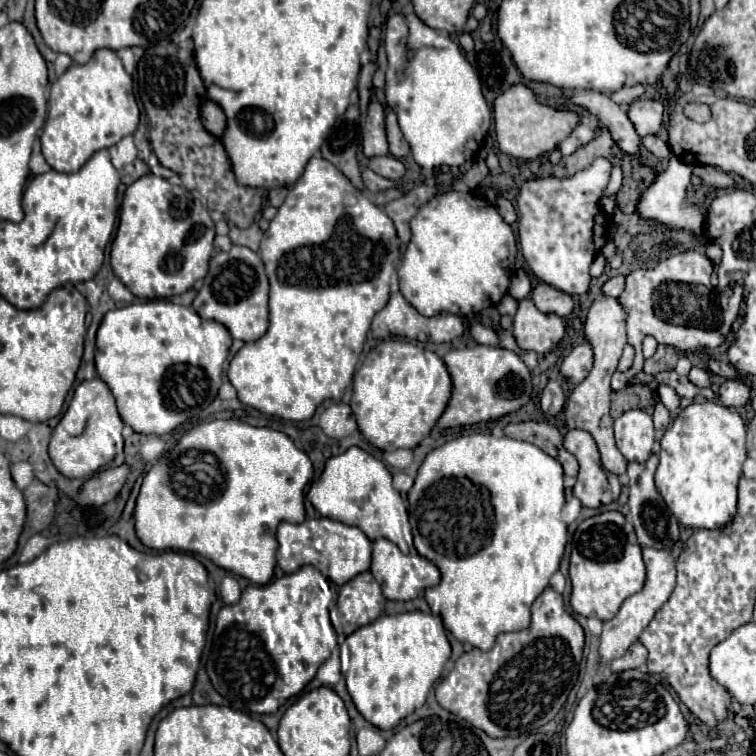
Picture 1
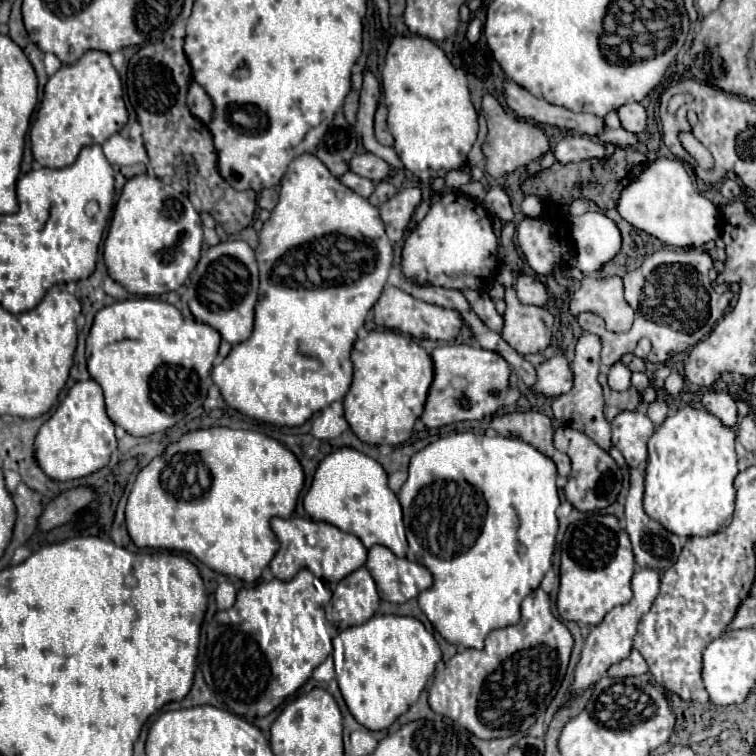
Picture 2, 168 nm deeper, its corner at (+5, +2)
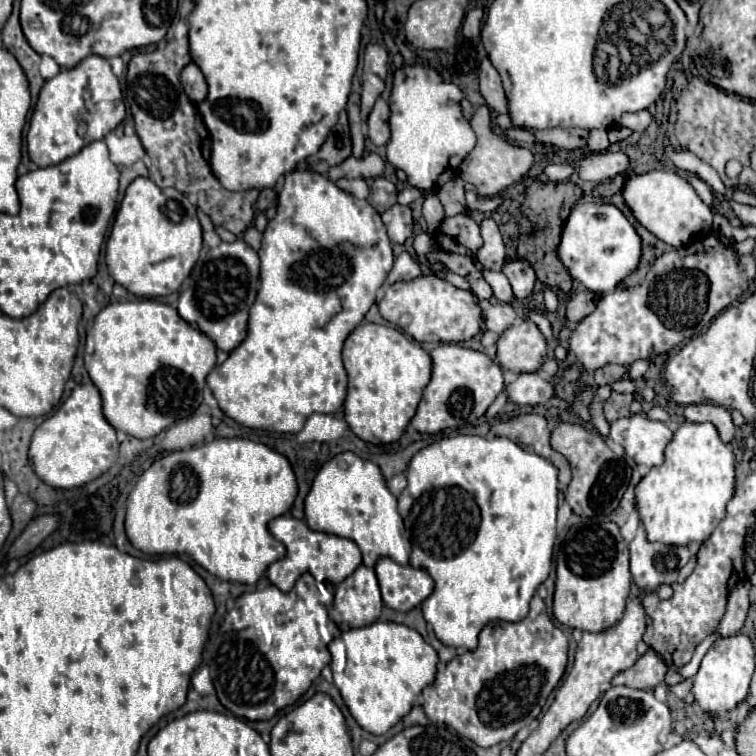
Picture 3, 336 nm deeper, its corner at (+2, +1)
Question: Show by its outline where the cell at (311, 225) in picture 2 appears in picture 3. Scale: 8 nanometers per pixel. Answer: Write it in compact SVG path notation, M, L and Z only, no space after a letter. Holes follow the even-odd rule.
M296 169L296 171L288 173L286 179L284 179L284 185L282 185L282 191L280 191L280 197L278 197L278 213L272 221L268 221L268 227L262 235L262 247L260 247L258 255L260 255L260 261L262 261L262 265L260 265L260 289L258 289L256 301L250 309L246 339L228 355L228 359L220 367L214 367L210 371L210 375L206 377L206 383L212 391L212 395L216 397L220 409L224 411L224 415L234 419L236 423L250 427L250 429L264 429L264 431L274 431L274 433L298 433L312 413L330 415L330 413L336 413L342 407L342 403L346 399L346 383L348 383L348 377L346 377L346 371L344 371L344 365L342 365L344 339L364 319L366 311L376 301L376 291L386 281L386 277L392 269L394 253L392 253L392 245L386 237L386 227L382 225L380 215L374 211L374 207L366 199L356 199L354 195L338 189L330 179L326 179L320 173Z

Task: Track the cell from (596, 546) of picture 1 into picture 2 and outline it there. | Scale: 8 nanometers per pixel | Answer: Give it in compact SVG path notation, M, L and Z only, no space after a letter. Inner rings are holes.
M589 514L569 524L561 548L561 588L557 594L557 612L563 620L595 626L611 608L631 600L635 554L625 528L615 516Z

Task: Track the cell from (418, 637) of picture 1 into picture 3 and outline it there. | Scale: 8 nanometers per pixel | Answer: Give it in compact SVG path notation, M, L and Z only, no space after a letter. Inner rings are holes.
M376 621L366 627L350 629L335 638L328 650L333 684L338 687L356 723L372 735L384 735L408 715L422 689L434 683L438 655L418 631L406 625ZM396 675L402 675L402 687Z

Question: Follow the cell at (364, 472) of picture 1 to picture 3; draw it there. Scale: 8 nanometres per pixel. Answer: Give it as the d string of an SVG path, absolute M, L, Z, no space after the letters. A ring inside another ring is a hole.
M346 451L324 463L304 501L304 515L312 531L354 539L362 551L362 563L366 567L374 567L380 557L390 557L398 565L409 563L411 542L402 535L396 497L388 491L378 465L372 461Z

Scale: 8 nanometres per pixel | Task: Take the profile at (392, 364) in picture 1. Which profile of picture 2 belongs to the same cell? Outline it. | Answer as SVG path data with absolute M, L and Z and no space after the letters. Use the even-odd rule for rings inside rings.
M373 330L363 340L357 340L351 352L353 360L353 384L343 398L345 416L355 432L355 436L367 444L379 446L399 446L407 442L413 434L415 422L421 418L427 394L433 382L433 360L431 356L411 338L405 334L397 334L393 330Z

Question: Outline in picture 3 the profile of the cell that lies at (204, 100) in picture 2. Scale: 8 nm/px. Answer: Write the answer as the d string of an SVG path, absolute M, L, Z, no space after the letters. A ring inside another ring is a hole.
M188 63L182 73L180 73L180 81L182 81L182 87L186 91L186 95L194 101L194 103L202 103L208 95L208 85L206 85L206 79L200 71L200 67L196 63Z

